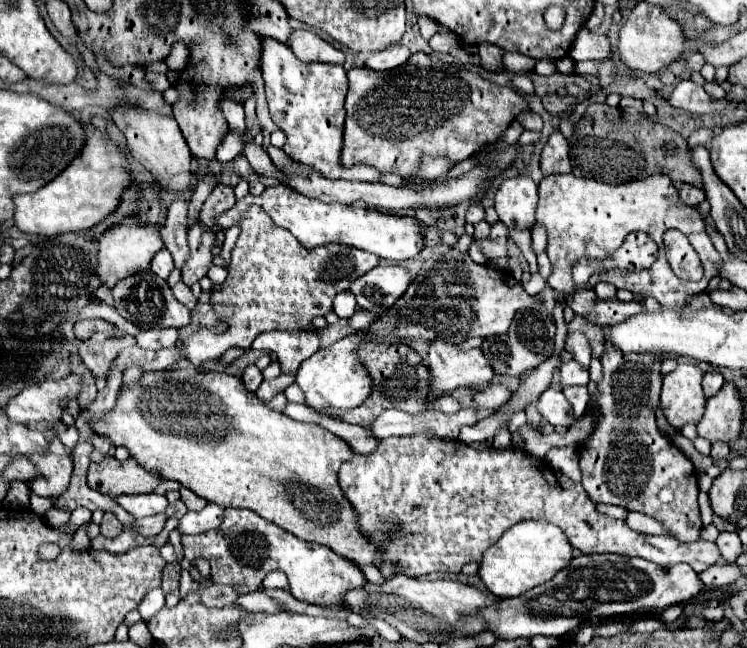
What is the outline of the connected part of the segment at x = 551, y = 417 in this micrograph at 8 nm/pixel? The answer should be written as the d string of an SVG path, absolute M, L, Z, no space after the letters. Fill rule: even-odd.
M547 389L545 393L541 393L539 403L537 403L541 415L551 423L551 425L563 425L563 427L571 427L575 415L573 415L573 407L571 403L565 399L565 395L557 389Z

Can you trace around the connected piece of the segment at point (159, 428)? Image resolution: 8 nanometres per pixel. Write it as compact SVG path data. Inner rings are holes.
M195 367L143 373L133 387L121 389L107 415L93 415L89 425L115 447L125 447L147 471L163 475L163 479L177 481L207 501L221 507L249 509L263 519L277 523L295 537L321 543L361 565L375 565L379 561L375 553L377 547L367 543L367 539L357 531L355 511L337 483L341 463L353 457L349 443L321 425L295 421L269 409L255 393L243 387L241 379L233 375L199 373ZM193 431L215 431L215 435L193 435Z

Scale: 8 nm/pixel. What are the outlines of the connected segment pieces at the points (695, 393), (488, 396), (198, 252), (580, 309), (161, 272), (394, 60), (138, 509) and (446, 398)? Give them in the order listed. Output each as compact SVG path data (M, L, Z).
M681 359L665 379L661 389L661 407L667 421L681 429L685 423L697 423L705 411L705 397L701 391L703 371L695 361Z
M499 383L499 385L487 385L485 389L481 389L475 395L475 401L479 405L479 409L499 409L501 405L505 405L511 399L511 391L507 389L507 385Z
M199 223L189 229L189 259L183 265L181 281L191 287L207 275L211 265L211 249L215 245L215 233L205 231Z
M577 291L575 295L569 295L565 303L567 303L577 315L587 315L587 313L593 309L595 301L597 301L595 291Z
M167 249L157 251L157 255L151 261L151 271L155 275L159 275L161 279L167 279L169 273L171 273L171 269L173 269L173 257L171 257L171 253Z
M391 45L383 51L371 53L367 57L365 65L375 71L387 71L387 69L395 69L395 67L403 65L409 59L409 55L411 55L411 51L405 45Z
M145 493L145 495L119 495L117 503L129 511L133 517L149 517L163 513L167 509L167 497Z
M443 395L441 399L435 399L435 401L433 401L433 409L443 411L443 413L455 413L455 411L461 409L461 405L457 403L455 397L451 397L451 395Z

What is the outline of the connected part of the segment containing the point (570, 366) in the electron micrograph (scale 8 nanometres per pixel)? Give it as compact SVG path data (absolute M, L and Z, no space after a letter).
M575 361L561 365L561 385L587 385L589 371Z

